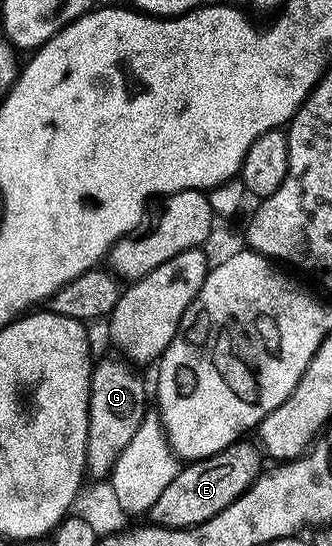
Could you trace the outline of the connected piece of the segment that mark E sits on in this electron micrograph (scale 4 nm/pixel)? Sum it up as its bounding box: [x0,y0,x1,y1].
[148,440,262,530]

